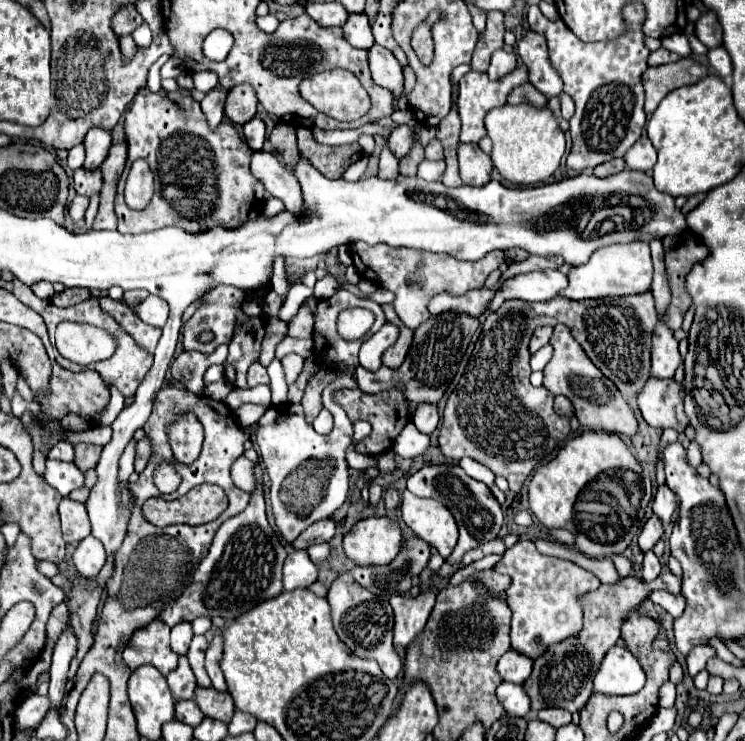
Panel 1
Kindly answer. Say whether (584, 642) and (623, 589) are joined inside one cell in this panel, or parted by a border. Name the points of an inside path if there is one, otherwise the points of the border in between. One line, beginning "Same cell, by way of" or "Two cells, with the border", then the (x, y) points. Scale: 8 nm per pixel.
Same cell, by way of (610, 622)

